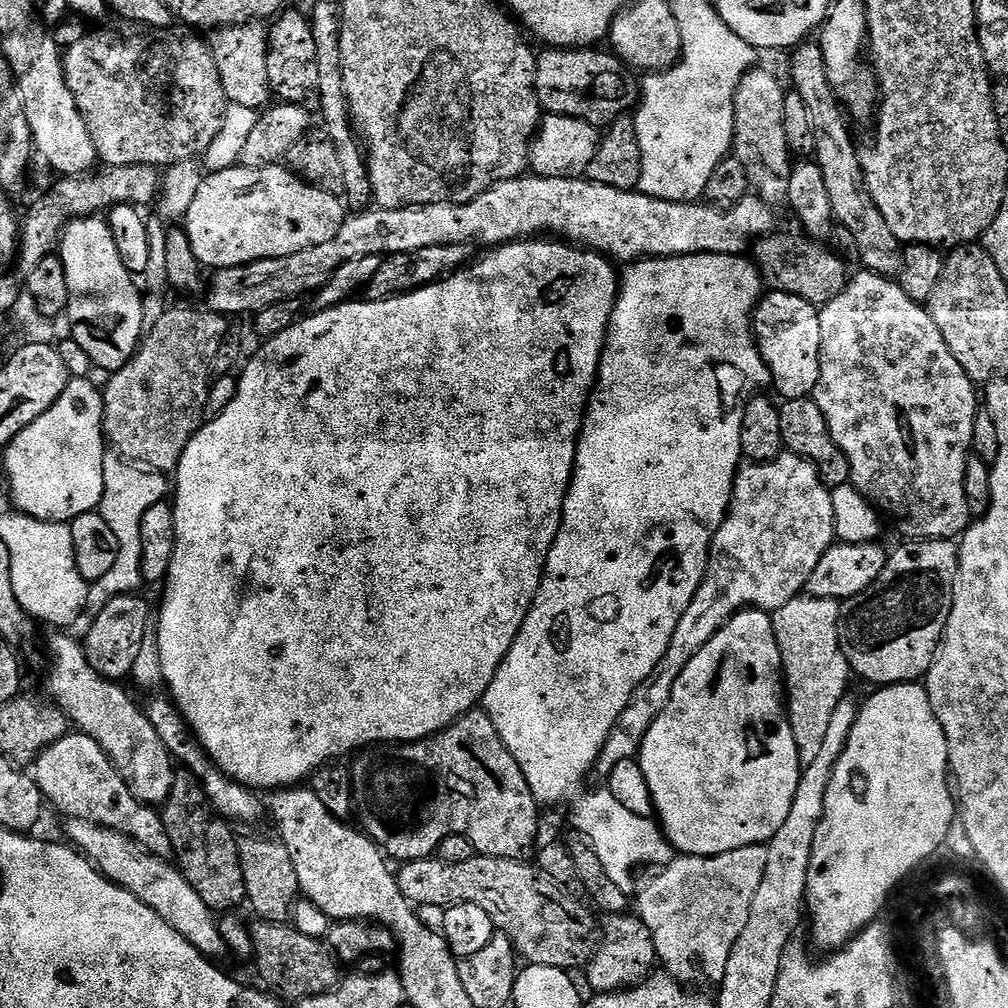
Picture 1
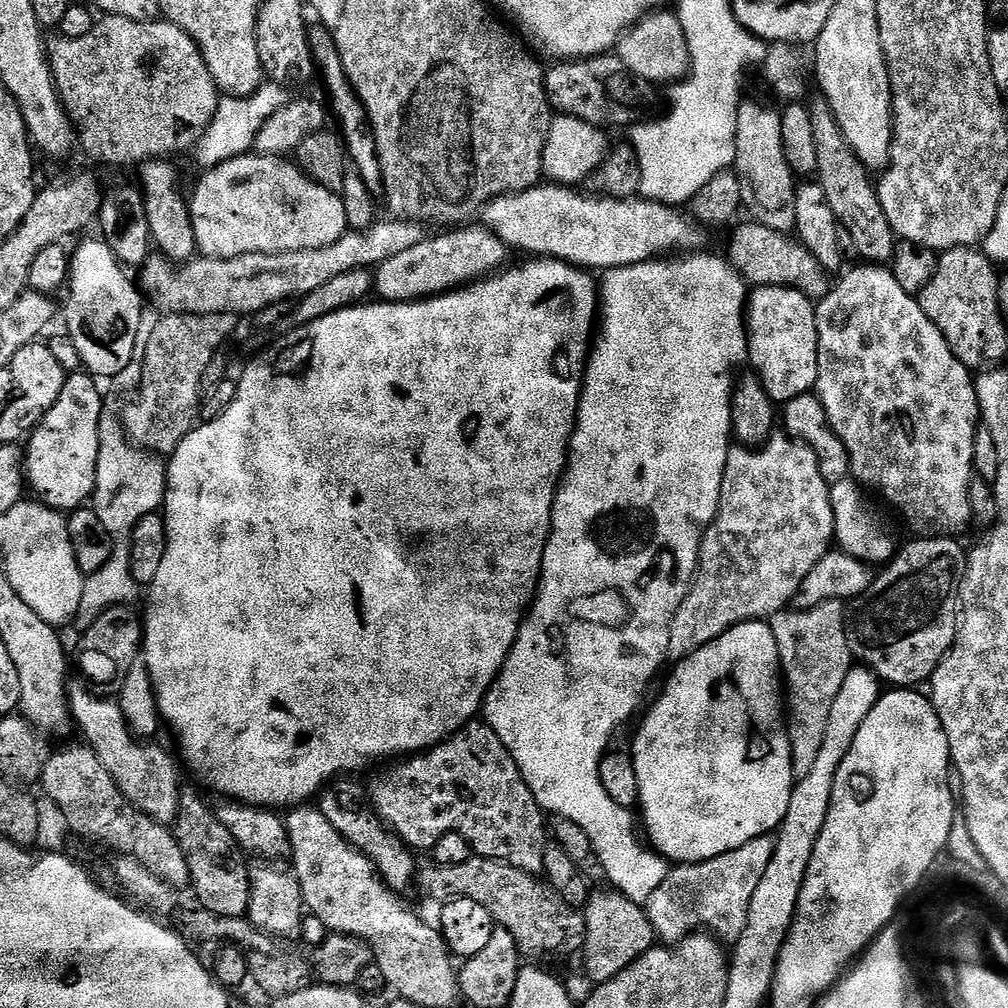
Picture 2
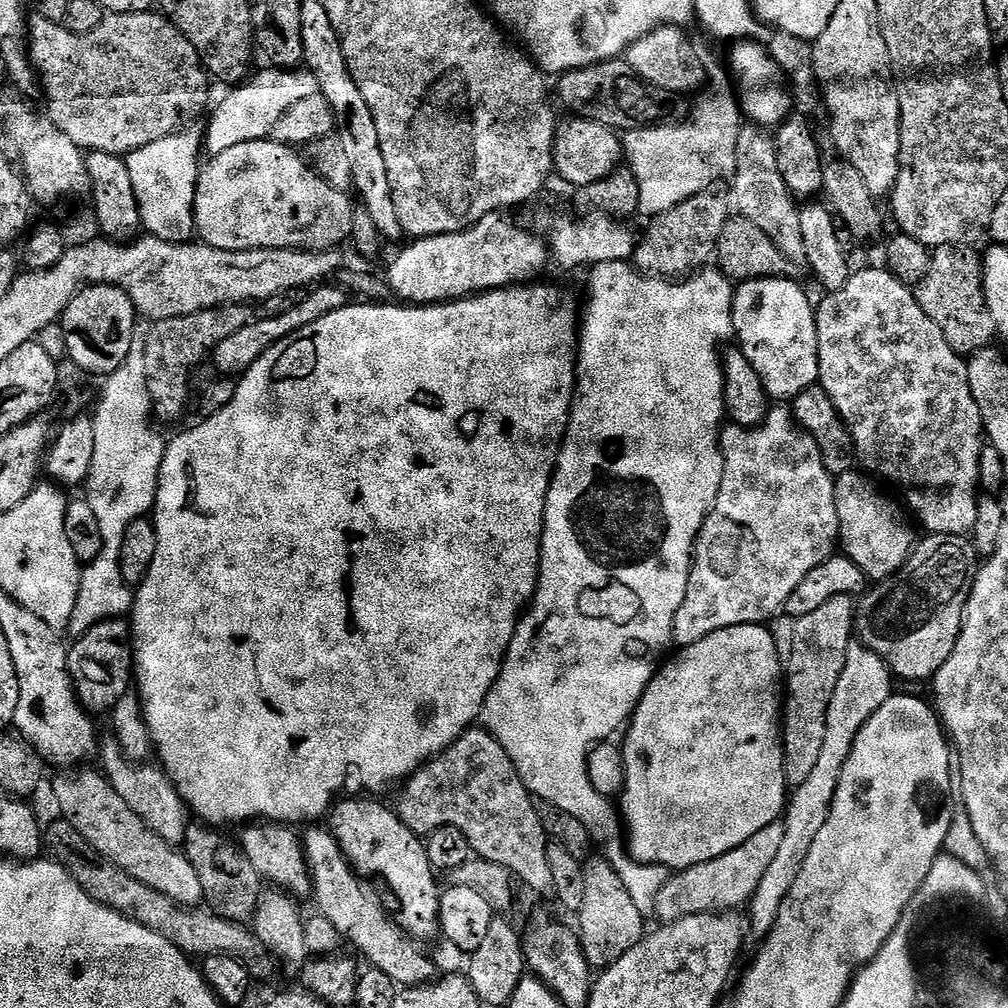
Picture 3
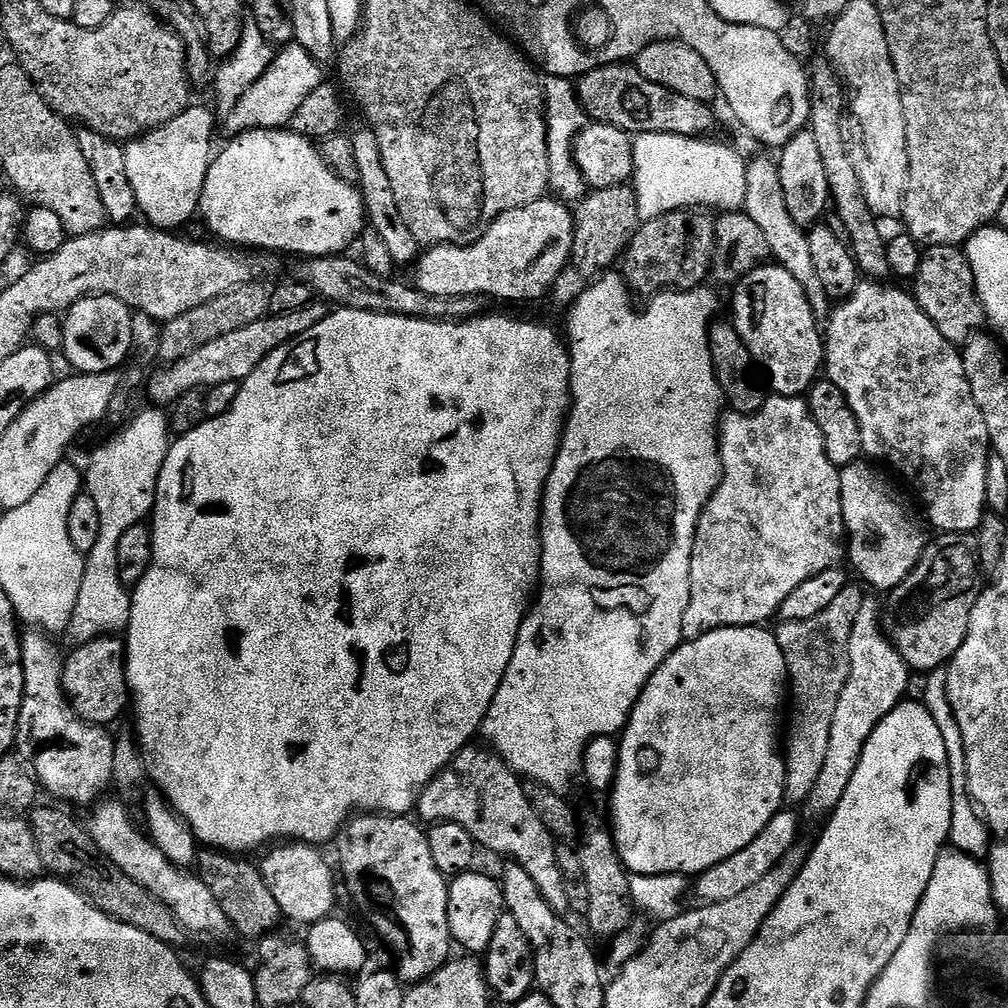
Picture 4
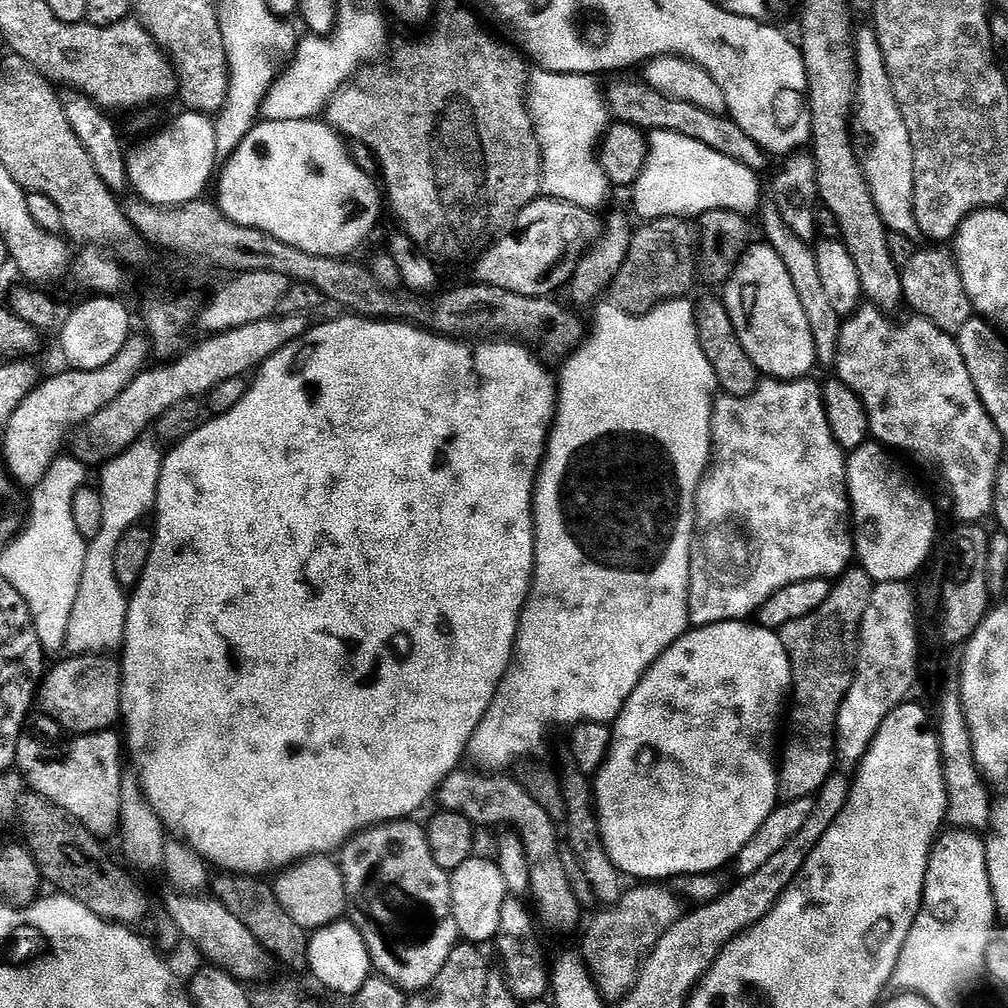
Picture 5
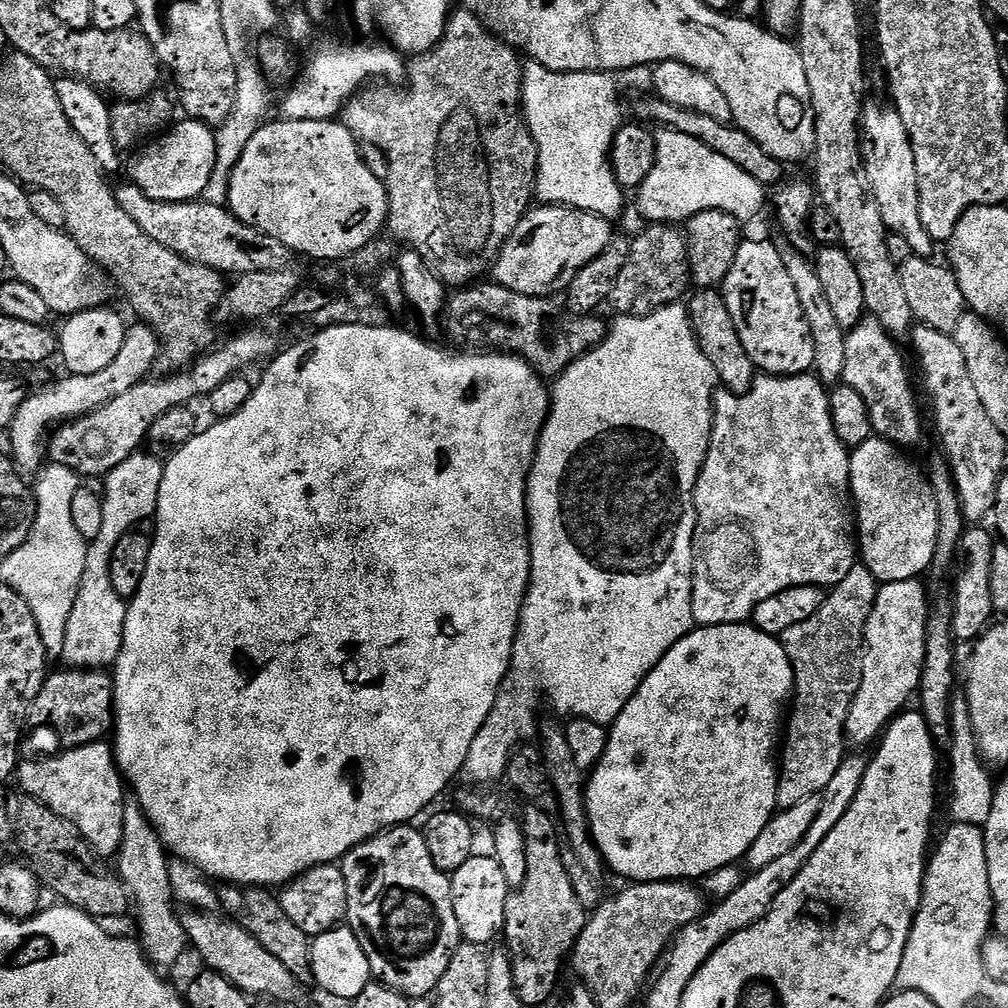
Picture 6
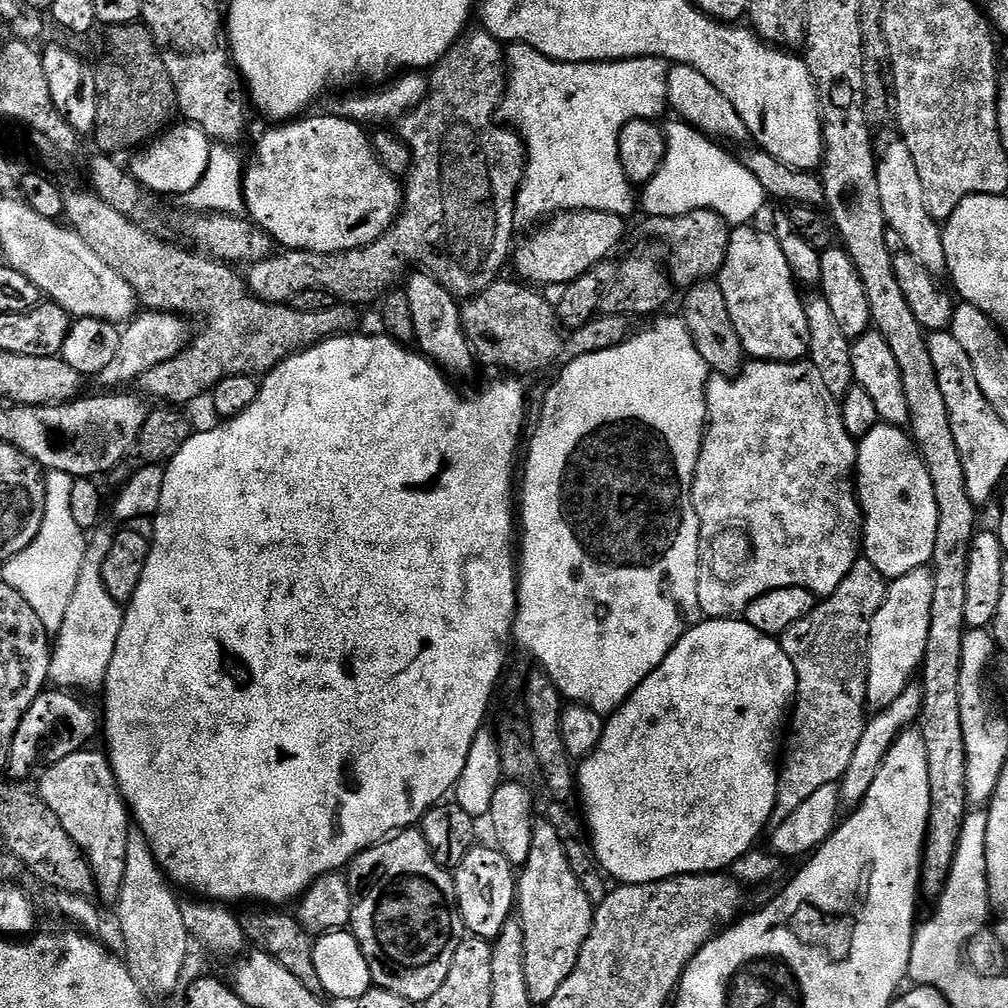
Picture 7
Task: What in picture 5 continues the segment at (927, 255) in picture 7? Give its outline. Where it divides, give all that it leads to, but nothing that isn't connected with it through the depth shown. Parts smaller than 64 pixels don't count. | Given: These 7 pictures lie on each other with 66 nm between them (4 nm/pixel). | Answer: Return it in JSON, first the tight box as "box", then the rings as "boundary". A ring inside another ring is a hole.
{"box":[854,27,920,238],"boundary":[[[857,27],[854,32],[854,55],[856,57],[856,103],[854,105],[854,143],[856,145],[856,156],[860,159],[860,166],[864,171],[866,182],[870,186],[870,194],[874,198],[874,206],[878,208],[878,214],[882,218],[884,227],[889,232],[897,232],[909,238],[920,236],[920,227],[914,218],[914,146],[910,142],[910,130],[906,130],[906,118],[902,118],[902,110],[898,110],[898,98],[894,98],[894,86],[890,82],[890,74],[886,70],[886,58],[882,54],[882,46],[876,37],[875,27]]]}

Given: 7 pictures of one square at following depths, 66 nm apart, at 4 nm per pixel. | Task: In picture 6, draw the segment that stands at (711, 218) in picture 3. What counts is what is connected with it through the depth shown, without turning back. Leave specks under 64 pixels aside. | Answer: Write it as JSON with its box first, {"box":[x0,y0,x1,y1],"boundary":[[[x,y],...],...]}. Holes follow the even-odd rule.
{"box":[610,223,690,316],"boundary":[[[649,223],[646,228],[637,240],[631,241],[632,249],[626,258],[626,266],[622,266],[622,274],[618,274],[618,282],[614,282],[610,297],[611,307],[616,307],[617,313],[625,316],[648,316],[668,304],[683,301],[690,288],[687,235],[675,223]]]}

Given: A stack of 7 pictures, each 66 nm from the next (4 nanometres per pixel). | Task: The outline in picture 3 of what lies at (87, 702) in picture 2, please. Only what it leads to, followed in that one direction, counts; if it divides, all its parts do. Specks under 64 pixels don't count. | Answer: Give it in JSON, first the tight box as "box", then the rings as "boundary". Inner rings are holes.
{"box":[98,738,190,846],"boundary":[[[108,738],[108,741],[101,743],[98,748],[98,760],[101,760],[102,771],[108,780],[118,790],[118,794],[126,801],[126,806],[158,834],[168,844],[173,846],[183,845],[184,835],[190,823],[190,813],[188,805],[178,794],[178,790],[172,784],[172,779],[163,767],[157,766],[152,762],[135,764],[133,760],[128,760],[126,754],[122,754],[120,743],[114,738]],[[156,767],[156,768],[155,768]]]}

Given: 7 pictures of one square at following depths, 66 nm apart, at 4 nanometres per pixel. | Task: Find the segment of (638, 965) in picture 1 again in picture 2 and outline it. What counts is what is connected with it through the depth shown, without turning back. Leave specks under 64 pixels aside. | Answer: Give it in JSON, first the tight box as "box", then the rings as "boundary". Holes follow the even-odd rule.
{"box":[584,891,658,985],"boundary":[[[593,891],[584,905],[584,972],[593,985],[605,984],[629,968],[642,954],[646,954],[657,943],[658,937],[647,911],[641,905],[630,902],[622,893]]]}

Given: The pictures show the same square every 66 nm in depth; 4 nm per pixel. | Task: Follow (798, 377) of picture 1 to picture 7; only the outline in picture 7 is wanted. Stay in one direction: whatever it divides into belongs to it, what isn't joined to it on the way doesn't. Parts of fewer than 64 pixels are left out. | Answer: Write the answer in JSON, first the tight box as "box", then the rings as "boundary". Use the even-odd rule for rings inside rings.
{"box":[718,226,810,364],"boundary":[[[756,226],[733,227],[728,237],[726,262],[722,262],[718,283],[722,295],[726,297],[726,310],[730,310],[730,322],[734,322],[734,330],[738,330],[738,338],[745,353],[752,360],[773,360],[779,364],[804,360],[808,356],[810,326],[798,281],[792,275],[790,262],[786,262],[786,254],[782,254],[782,246],[776,241],[775,235],[771,231],[759,232],[754,227]]]}

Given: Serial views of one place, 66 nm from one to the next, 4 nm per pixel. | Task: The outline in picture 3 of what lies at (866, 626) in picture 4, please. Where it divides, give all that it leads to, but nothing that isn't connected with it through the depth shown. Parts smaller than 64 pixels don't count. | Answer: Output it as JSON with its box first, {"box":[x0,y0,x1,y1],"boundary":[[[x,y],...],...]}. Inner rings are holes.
{"box":[750,642,894,937],"boundary":[[[859,642],[849,646],[842,678],[838,680],[834,698],[830,698],[822,754],[818,754],[818,763],[814,766],[810,778],[806,778],[806,782],[802,782],[802,786],[795,789],[787,801],[782,817],[786,835],[781,849],[778,850],[778,858],[774,858],[774,863],[766,870],[766,875],[750,901],[750,932],[753,937],[767,936],[774,926],[778,912],[782,910],[782,902],[790,894],[790,886],[794,886],[794,878],[798,878],[798,870],[802,870],[802,862],[806,862],[810,846],[814,846],[814,838],[818,838],[822,826],[826,826],[826,818],[830,818],[834,794],[838,790],[846,758],[850,758],[850,752],[862,726],[866,726],[872,715],[894,695],[892,683],[892,671],[886,666],[886,662],[882,662],[882,658],[878,658],[878,654],[874,654]]]}

